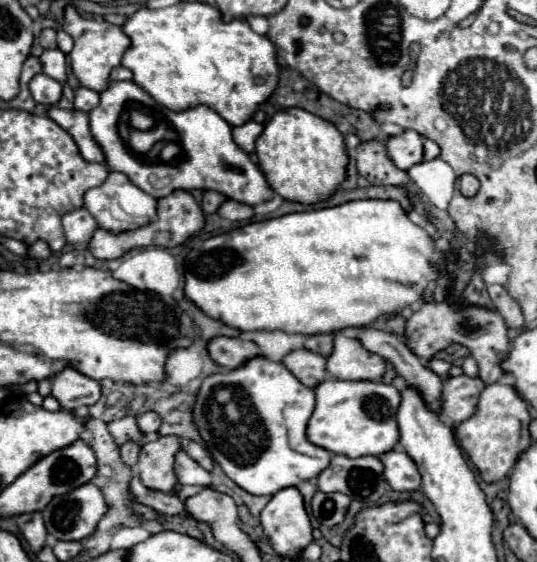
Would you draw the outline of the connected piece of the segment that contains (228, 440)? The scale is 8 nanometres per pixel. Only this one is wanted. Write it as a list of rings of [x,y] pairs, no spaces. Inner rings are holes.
[[[257,355],[247,359],[241,367],[233,371],[219,371],[203,379],[193,407],[193,423],[199,429],[199,435],[205,441],[207,451],[221,465],[221,469],[231,481],[235,481],[241,489],[245,489],[251,495],[275,495],[279,489],[317,477],[331,459],[329,451],[309,443],[305,437],[305,427],[313,409],[313,389],[307,389],[303,383],[299,383],[299,379],[283,363]],[[233,401],[239,403],[241,411],[241,421],[237,421],[237,425],[233,425],[231,421],[231,407],[235,405]]]

